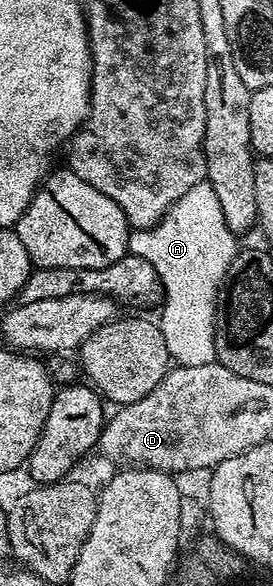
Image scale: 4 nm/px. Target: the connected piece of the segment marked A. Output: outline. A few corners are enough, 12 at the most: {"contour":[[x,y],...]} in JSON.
{"contour":[[202,180],[130,233],[161,281],[178,366],[217,361],[217,293],[238,235]]}

